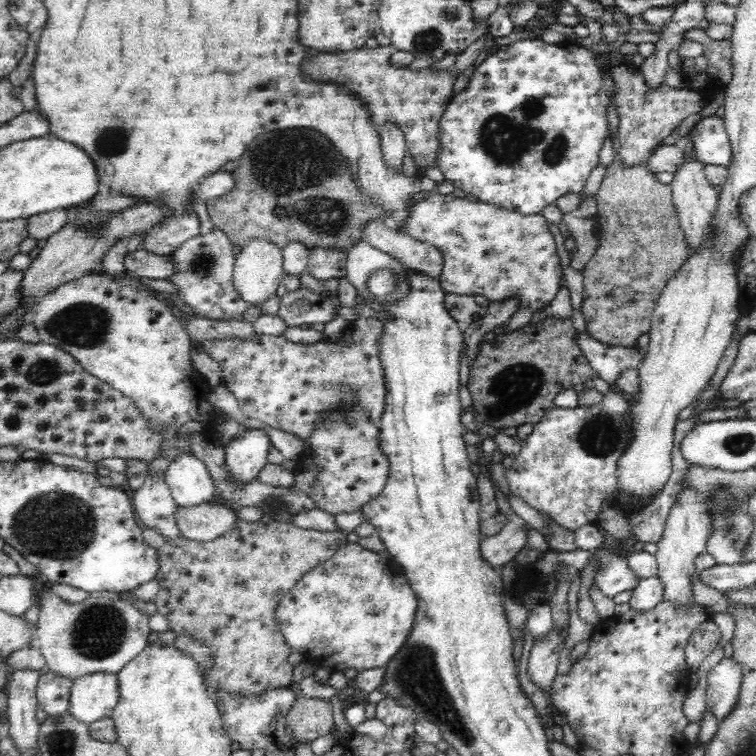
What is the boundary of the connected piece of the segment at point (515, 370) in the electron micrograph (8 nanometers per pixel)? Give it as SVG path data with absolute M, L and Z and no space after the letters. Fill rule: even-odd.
M552 316L527 323L519 329L497 334L492 340L480 341L474 355L475 359L469 363L466 386L471 396L471 407L482 425L492 426L501 431L525 424L536 425L550 409L554 408L556 394L596 377L597 374L590 368L585 356L576 346L576 333L570 318Z

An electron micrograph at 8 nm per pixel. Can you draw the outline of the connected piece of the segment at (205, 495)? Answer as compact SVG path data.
M182 451L176 460L172 460L164 479L177 506L188 508L189 505L208 504L214 500L216 488L210 472L190 451Z

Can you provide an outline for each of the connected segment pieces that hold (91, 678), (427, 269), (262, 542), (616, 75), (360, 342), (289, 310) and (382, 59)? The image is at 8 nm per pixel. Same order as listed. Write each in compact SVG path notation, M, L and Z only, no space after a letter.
M86 674L73 680L69 712L80 722L89 725L100 718L110 717L119 699L117 674Z
M380 220L371 221L364 228L366 242L398 259L424 277L440 279L443 274L442 253L430 243L412 238L406 231L394 229Z
M239 519L229 532L226 532L224 536L217 537L216 540L195 541L178 537L177 539L169 539L157 550L159 552L159 570L156 571L154 579L158 582L159 589L153 599L153 603L155 604L158 614L162 614L162 616L166 617L169 632L172 632L176 636L184 634L184 636L190 637L192 641L200 643L200 646L204 645L204 647L208 649L210 659L212 659L212 666L210 666L210 670L200 670L203 672L203 680L208 686L208 693L211 694L214 699L217 693L236 695L236 699L239 698L238 695L240 695L240 699L256 699L273 689L290 688L293 683L292 675L295 666L291 664L289 658L297 651L286 644L285 637L278 631L278 626L274 623L273 610L276 609L277 602L281 600L281 597L290 592L292 586L296 584L301 577L307 572L310 572L313 568L316 568L318 564L330 560L330 558L338 552L338 549L343 547L346 543L348 543L346 541L346 532L340 530L336 530L336 532L318 532L315 529L300 528L293 522L273 521L269 525L264 525L264 523L260 521L252 523Z
M622 63L618 67L610 68L612 80L616 83L616 106L620 119L619 138L622 150L620 161L625 168L642 165L650 156L656 145L673 132L674 126L680 124L684 116L690 112L701 110L704 98L692 90L674 90L666 84L659 87L648 87L642 72L638 72L631 65Z
M360 317L347 327L338 341L317 341L314 344L294 344L284 336L226 337L202 342L202 348L220 363L226 386L237 398L246 416L259 420L270 428L308 439L314 428L332 412L347 416L348 410L359 404L363 414L374 423L380 420L385 408L384 367L380 364L377 344L381 334L381 322L377 317Z
M302 288L300 292L290 292L282 298L280 318L289 327L299 327L302 324L327 323L338 316L332 302L320 302L320 293Z
M381 45L331 53L317 51L304 58L300 69L312 79L334 81L350 88L354 95L358 95L366 103L371 124L375 128L384 124L399 128L419 176L427 177L428 168L438 167L440 143L437 129L440 128L445 108L452 100L452 88L459 74L456 69L438 69L432 66L417 71L410 67L396 67L390 61L393 52L392 46Z

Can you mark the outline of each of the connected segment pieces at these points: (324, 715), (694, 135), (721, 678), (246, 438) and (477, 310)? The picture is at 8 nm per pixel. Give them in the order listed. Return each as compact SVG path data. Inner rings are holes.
M300 698L286 716L285 733L298 745L310 744L316 738L329 734L334 724L330 702L321 699Z
M716 113L700 117L690 130L682 138L682 143L688 143L694 149L697 160L704 165L724 166L728 168L729 163L733 160L732 144L728 138L728 131L724 126L724 117L719 117Z
M722 658L709 670L708 710L712 712L717 722L726 718L736 706L742 680L741 667L730 658Z
M243 428L225 447L225 470L237 486L248 484L266 464L273 444L265 429Z
M446 293L443 298L448 314L461 326L465 327L477 322L486 316L490 301L488 298L477 295L459 295Z

